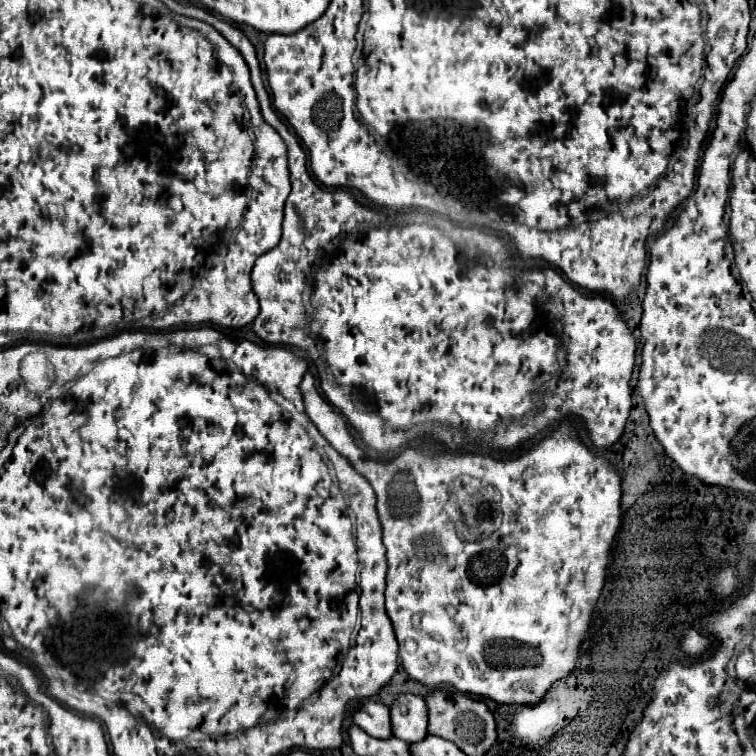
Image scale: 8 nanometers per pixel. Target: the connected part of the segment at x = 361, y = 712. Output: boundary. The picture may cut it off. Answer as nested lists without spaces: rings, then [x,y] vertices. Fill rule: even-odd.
[[[367,700],[353,712],[353,722],[363,728],[367,734],[387,740],[393,736],[391,728],[391,712],[385,704]]]

